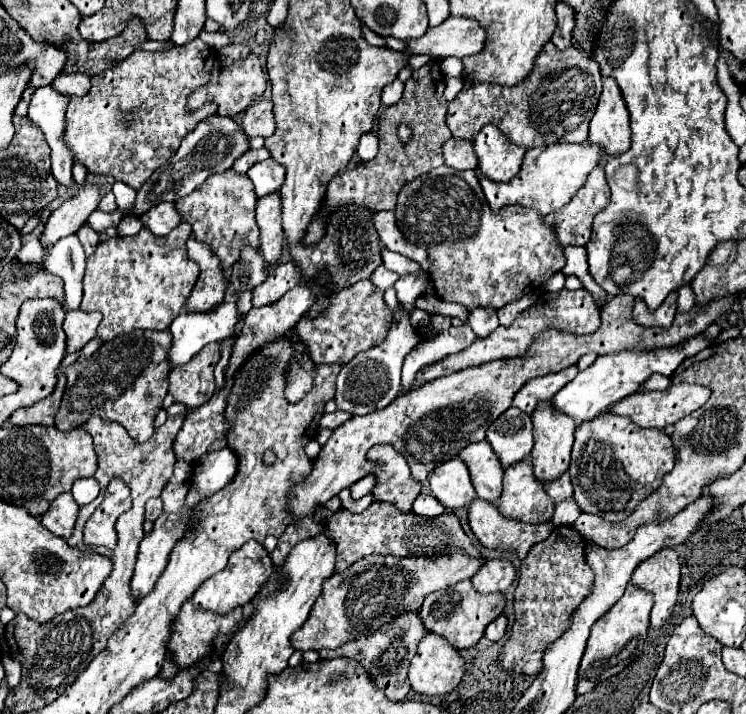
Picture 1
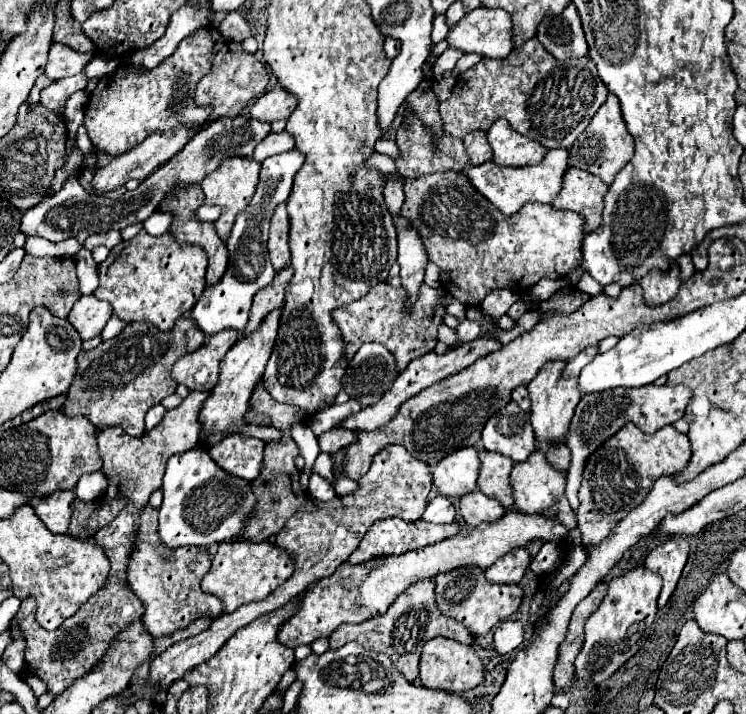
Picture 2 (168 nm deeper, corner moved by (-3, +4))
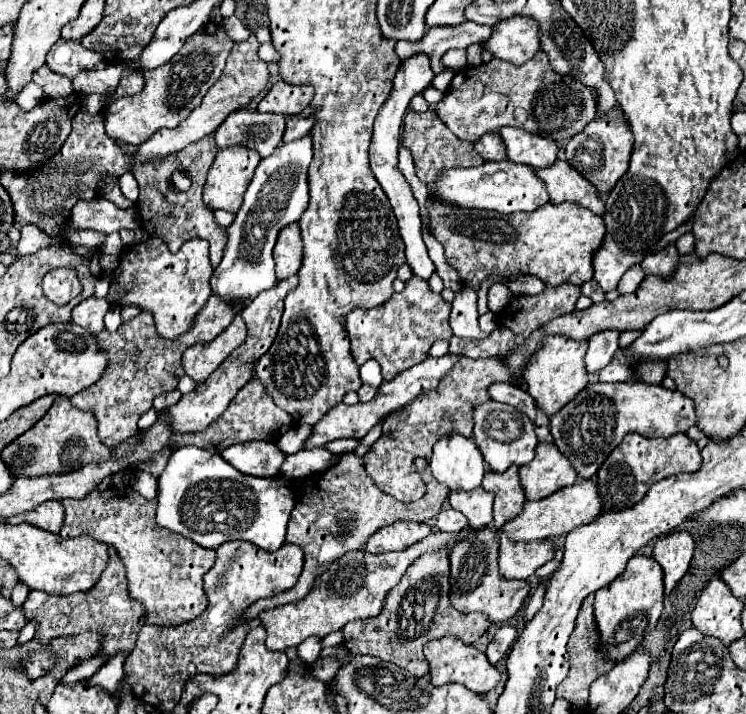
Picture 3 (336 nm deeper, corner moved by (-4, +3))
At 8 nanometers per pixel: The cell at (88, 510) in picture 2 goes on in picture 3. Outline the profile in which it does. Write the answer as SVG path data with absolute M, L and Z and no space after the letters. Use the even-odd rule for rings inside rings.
M112 487L106 491L90 491L84 499L64 499L62 501L66 509L66 519L60 529L60 535L64 539L74 539L82 535L90 535L96 541L110 543L116 547L118 555L122 557L122 563L126 567L126 579L128 579L128 591L134 601L144 605L146 609L146 621L150 625L162 625L162 627L176 627L180 623L192 621L206 609L208 601L202 589L202 577L204 573L214 567L214 551L196 545L190 539L180 537L178 533L172 533L168 529L162 529L156 523L156 501L146 501L138 491L132 487Z

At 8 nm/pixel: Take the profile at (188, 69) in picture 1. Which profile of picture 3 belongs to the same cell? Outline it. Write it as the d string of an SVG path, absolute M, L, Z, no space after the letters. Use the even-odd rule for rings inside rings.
M210 21L202 25L198 33L186 39L186 45L178 51L174 61L146 73L146 85L138 95L110 97L110 103L104 107L106 135L124 145L140 145L158 129L176 127L202 103L206 91L216 83L232 45L234 41L230 41L220 23Z

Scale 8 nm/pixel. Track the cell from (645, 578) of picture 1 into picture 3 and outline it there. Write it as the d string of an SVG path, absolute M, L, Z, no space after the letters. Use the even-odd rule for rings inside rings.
M674 531L660 537L654 543L652 559L660 563L664 571L664 589L670 593L674 585L684 577L688 571L688 563L694 553L694 541L686 531Z

